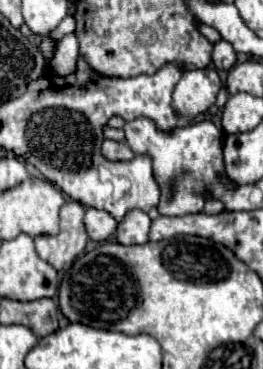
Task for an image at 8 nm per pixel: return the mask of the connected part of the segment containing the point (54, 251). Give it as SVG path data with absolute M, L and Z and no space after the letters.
M68 200L60 210L60 232L56 236L36 236L38 256L56 270L68 270L88 242L82 218L84 206Z

